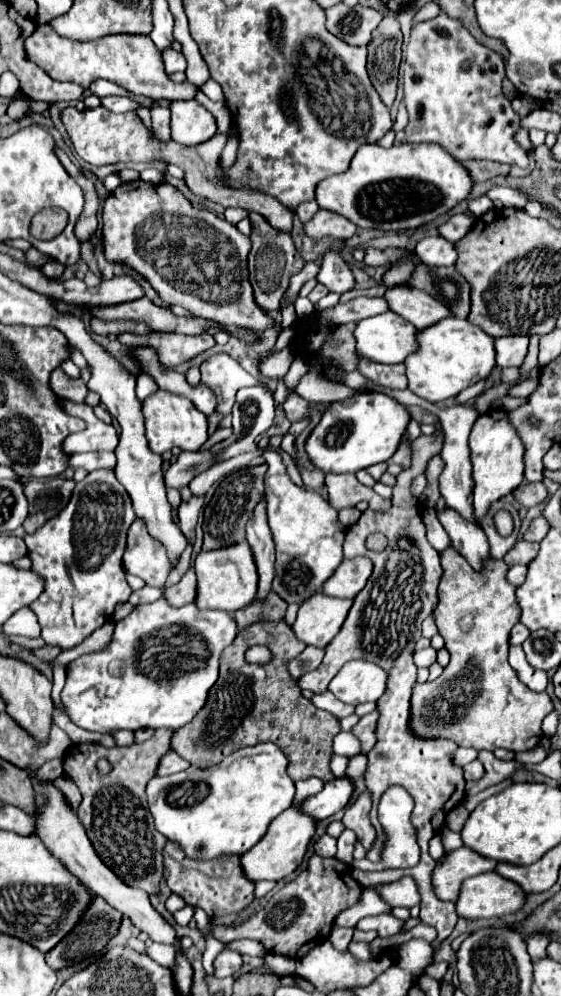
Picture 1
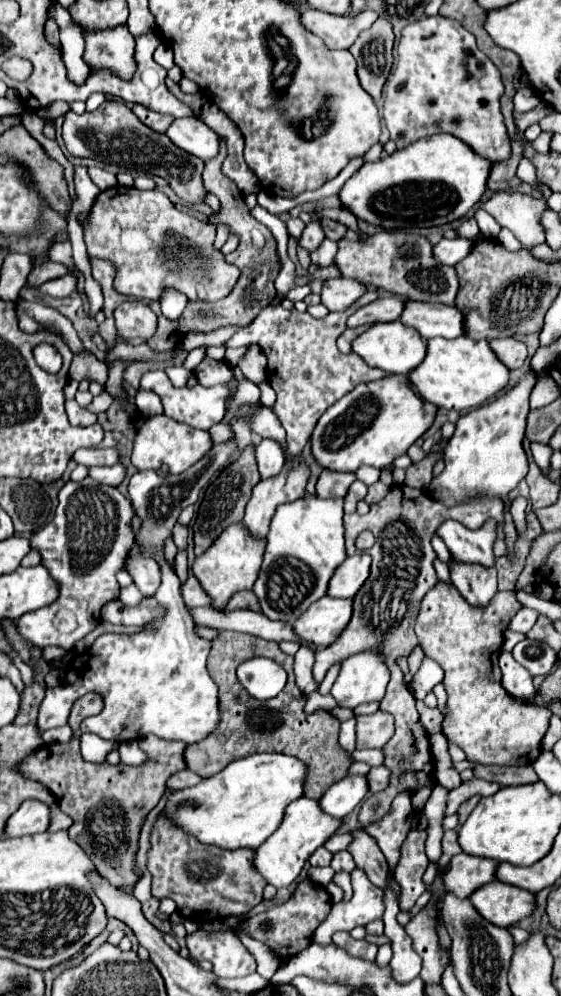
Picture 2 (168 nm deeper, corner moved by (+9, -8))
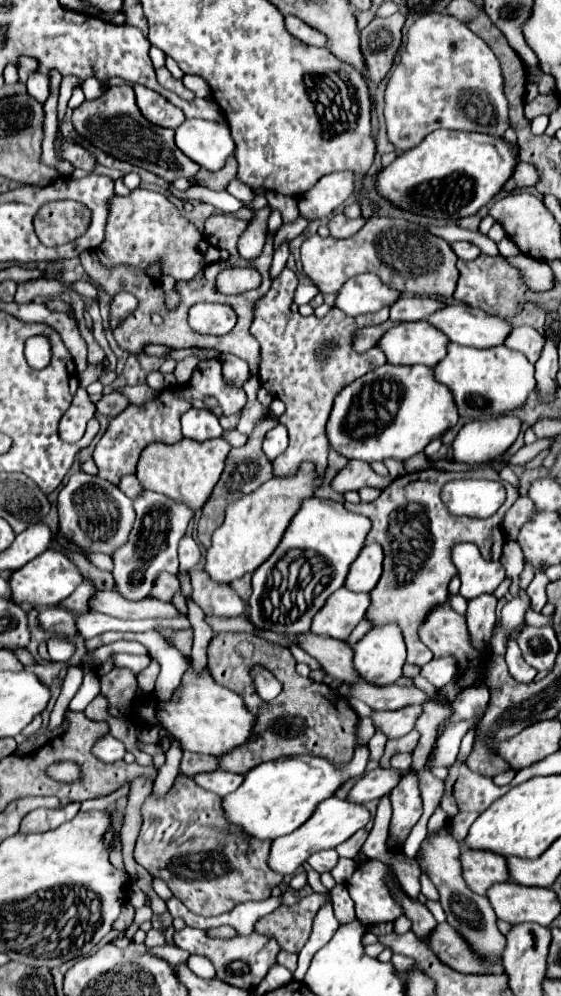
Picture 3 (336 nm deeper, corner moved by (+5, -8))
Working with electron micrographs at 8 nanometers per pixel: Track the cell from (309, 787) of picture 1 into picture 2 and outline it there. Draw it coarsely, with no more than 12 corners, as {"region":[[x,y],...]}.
{"region":[[308,797],[256,849],[254,867],[288,887],[342,825]]}

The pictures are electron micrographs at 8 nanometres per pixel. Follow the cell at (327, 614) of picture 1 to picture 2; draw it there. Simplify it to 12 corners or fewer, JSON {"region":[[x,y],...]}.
{"region":[[322,597],[294,631],[316,647],[332,645],[352,617],[352,599]]}

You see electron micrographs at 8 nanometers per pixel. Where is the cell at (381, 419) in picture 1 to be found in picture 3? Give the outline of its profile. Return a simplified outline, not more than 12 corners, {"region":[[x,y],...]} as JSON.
{"region":[[386,363],[338,393],[330,447],[406,461],[456,425],[430,367]]}

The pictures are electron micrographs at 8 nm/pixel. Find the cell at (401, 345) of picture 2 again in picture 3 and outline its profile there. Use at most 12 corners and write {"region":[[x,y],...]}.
{"region":[[428,321],[400,323],[376,343],[390,365],[434,367],[448,339]]}

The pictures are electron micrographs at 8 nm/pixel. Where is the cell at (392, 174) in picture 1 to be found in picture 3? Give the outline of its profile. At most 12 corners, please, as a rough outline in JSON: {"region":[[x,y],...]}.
{"region":[[432,131],[374,187],[434,219],[478,213],[508,181],[504,139]]}

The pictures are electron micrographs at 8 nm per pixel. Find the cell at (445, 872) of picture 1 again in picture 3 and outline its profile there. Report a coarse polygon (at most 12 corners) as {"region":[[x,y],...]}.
{"region":[[468,849],[460,855],[466,885],[484,895],[510,879],[506,859]]}

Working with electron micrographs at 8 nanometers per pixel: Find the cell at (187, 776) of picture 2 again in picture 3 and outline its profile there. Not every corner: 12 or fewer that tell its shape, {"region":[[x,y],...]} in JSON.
{"region":[[226,771],[194,775],[198,787],[216,795],[238,789],[242,775]]}

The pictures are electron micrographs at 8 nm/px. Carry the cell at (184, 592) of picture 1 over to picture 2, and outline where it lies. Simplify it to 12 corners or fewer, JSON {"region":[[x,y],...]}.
{"region":[[190,573],[182,587],[188,607],[210,605],[210,597],[198,579]]}

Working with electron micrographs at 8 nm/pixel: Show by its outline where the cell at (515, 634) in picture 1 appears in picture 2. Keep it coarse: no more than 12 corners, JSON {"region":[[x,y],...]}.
{"region":[[522,607],[510,621],[510,631],[528,633],[538,611]]}

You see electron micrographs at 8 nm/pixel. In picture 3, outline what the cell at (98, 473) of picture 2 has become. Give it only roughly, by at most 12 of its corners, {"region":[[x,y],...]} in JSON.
{"region":[[124,475],[118,487],[130,499],[142,491],[134,475]]}

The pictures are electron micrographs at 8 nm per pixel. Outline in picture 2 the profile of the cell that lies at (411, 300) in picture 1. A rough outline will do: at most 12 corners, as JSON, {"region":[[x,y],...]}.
{"region":[[408,301],[400,321],[424,339],[464,335],[464,317],[442,303]]}

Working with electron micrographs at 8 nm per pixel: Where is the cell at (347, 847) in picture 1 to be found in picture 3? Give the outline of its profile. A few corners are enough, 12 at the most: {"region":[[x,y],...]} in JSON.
{"region":[[338,859],[332,875],[344,883],[356,869],[354,859]]}

